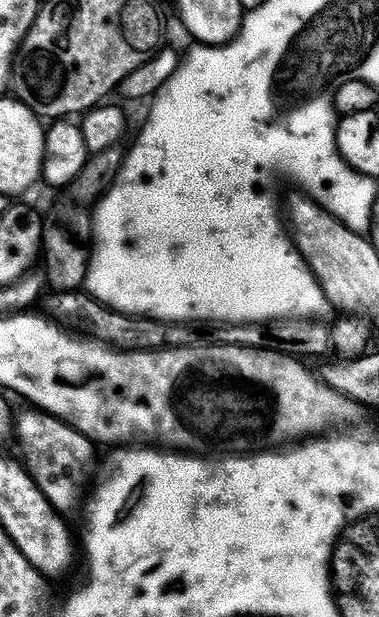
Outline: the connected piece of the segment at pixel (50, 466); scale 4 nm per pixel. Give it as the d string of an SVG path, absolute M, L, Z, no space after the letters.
M27 409L19 423L17 419L17 435L18 431L27 457L25 466L31 472L35 484L42 489L43 496L56 509L73 506L79 499L79 490L95 475L95 467L91 462L95 459L96 444L69 424L35 409Z

